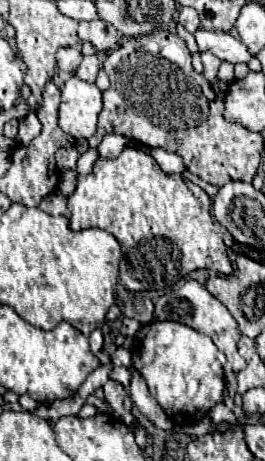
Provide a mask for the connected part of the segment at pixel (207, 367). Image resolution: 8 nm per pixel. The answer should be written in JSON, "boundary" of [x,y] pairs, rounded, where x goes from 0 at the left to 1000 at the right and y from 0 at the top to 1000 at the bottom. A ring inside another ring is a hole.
{"boundary":[[[574,696],[528,709],[528,718],[506,731],[498,744],[498,787],[513,805],[543,818],[566,857],[596,870],[596,879],[619,887],[619,896],[657,913],[657,918],[702,918],[732,922],[762,905],[785,900],[785,892],[842,868],[849,846],[845,803],[830,783],[815,779],[823,757],[800,744],[800,735],[694,701],[672,696]]]}

